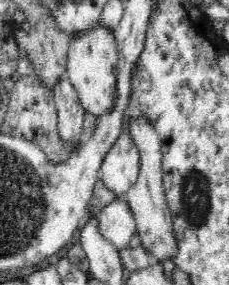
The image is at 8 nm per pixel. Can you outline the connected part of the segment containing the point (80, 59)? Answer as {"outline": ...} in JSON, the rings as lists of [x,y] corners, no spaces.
{"outline":[[[100,19],[95,29],[69,38],[69,45],[65,75],[75,88],[84,111],[97,117],[110,113],[115,108],[115,97],[118,96],[119,53],[114,32],[103,28]]]}

